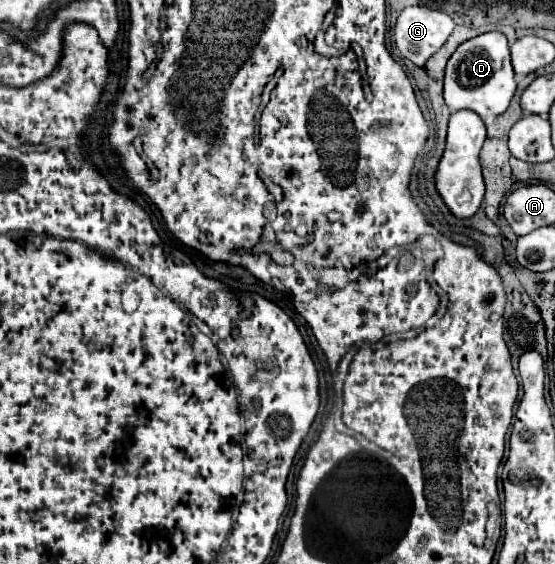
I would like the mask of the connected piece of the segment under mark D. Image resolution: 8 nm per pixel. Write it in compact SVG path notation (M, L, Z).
M491 31L475 39L469 39L457 47L457 53L451 55L445 71L445 103L451 111L471 109L481 119L497 117L505 113L511 97L515 95L517 83L511 67L509 45L503 33Z

